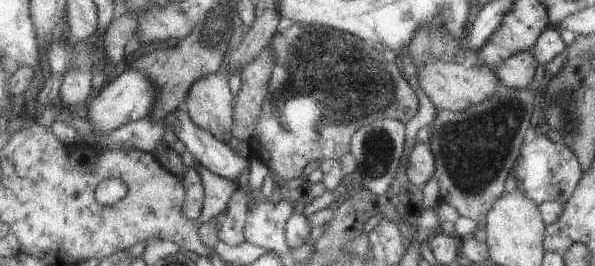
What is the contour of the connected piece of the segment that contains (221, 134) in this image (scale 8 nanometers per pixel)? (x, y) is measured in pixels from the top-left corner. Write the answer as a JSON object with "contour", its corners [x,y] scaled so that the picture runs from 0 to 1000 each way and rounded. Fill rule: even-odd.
{"contour":[[[358,274],[358,282],[345,282],[341,297],[334,297],[334,305],[321,327],[318,365],[311,372],[311,410],[321,425],[324,455],[328,455],[334,477],[355,492],[358,508],[365,508],[365,515],[375,523],[378,538],[392,538],[392,523],[382,530],[382,500],[388,500],[388,485],[392,485],[392,470],[395,470],[395,410],[398,410],[398,402],[392,402],[392,350],[388,350],[388,335],[385,335],[385,274],[382,274],[382,282]]]}

